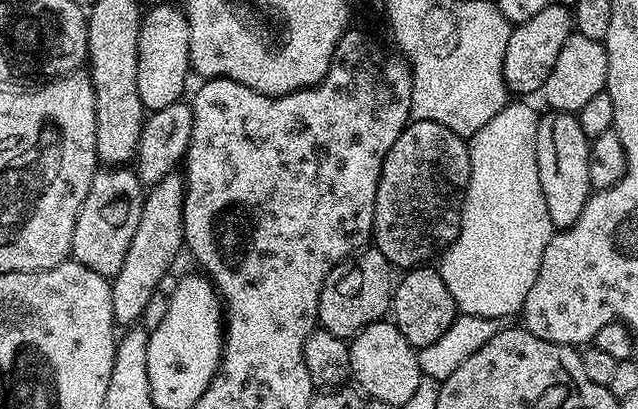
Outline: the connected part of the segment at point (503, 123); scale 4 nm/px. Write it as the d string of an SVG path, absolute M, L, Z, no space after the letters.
M513 100L482 131L478 131L468 141L468 150L470 151L470 183L464 196L464 210L460 212L460 230L458 235L452 240L451 245L444 250L438 261L438 268L442 275L442 283L450 290L450 295L454 295L454 303L460 313L466 315L478 315L479 317L495 317L505 319L521 312L526 303L526 295L530 295L530 287L534 287L534 279L538 279L538 267L542 263L542 251L546 251L546 243L550 243L554 232L554 226L550 219L550 211L546 211L546 199L542 195L542 183L538 179L538 151L536 150L536 140L538 139L538 123L541 119L539 112L535 113L528 105L523 105L523 100Z

